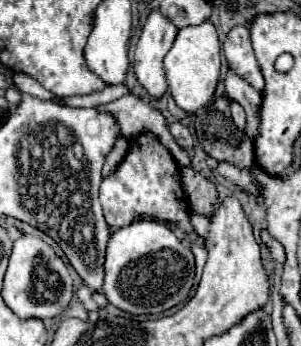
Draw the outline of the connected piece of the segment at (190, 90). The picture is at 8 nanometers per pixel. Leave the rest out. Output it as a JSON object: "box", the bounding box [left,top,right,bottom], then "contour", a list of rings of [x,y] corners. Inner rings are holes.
{"box":[163,20,221,112],"contour":[[[207,20],[199,26],[187,26],[177,32],[173,48],[167,52],[163,60],[165,78],[169,92],[179,108],[185,112],[195,112],[203,108],[215,94],[215,86],[220,80],[221,42],[217,38],[215,26]]]}

